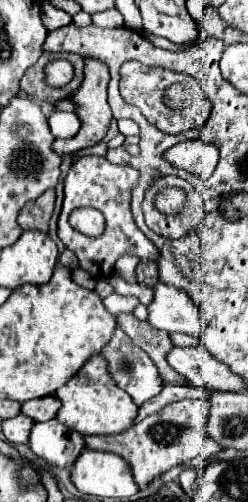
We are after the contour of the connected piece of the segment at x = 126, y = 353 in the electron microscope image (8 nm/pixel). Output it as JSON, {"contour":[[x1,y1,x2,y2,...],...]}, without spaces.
{"contour":[[120,327,114,329,114,335,102,349,102,355,116,385,124,389,138,407,162,391,164,383,156,365,140,347,128,339,128,335,124,335,124,331,120,331]]}

